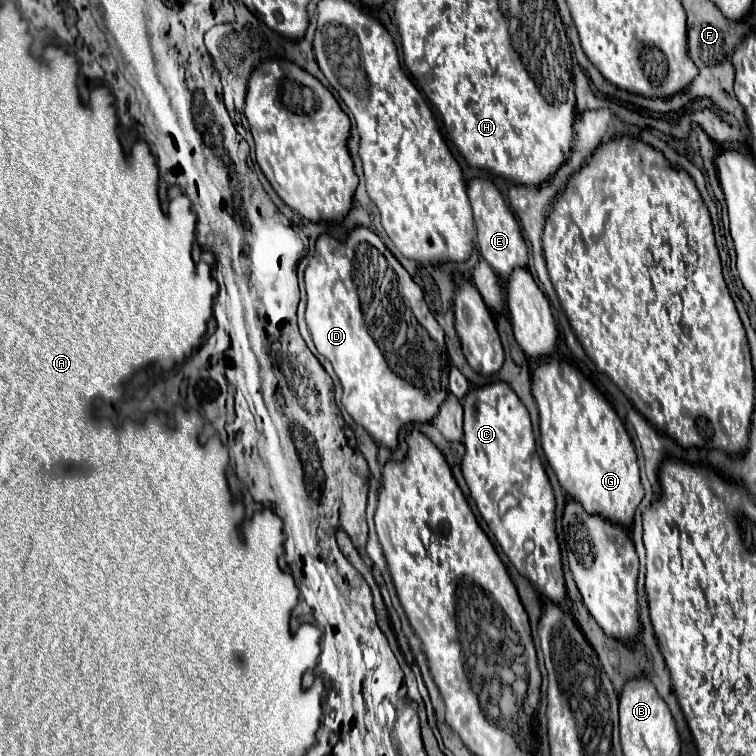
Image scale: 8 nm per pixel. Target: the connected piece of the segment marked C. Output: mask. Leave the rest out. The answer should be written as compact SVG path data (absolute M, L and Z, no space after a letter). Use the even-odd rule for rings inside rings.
M503 381L471 389L463 399L463 409L463 443L467 451L461 469L481 517L517 571L527 577L541 595L561 603L565 599L565 581L561 571L561 550L555 537L555 497L535 449L529 411ZM507 493L517 497L517 505L501 513L499 501ZM528 540L534 543L532 553L525 551L524 544Z

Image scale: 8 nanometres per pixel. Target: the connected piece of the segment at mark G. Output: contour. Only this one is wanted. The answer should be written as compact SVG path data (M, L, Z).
M543 361L533 371L533 397L541 417L541 445L561 487L575 501L581 501L589 515L601 515L611 523L631 527L635 509L643 499L641 475L633 441L615 409L595 391L587 389L587 379L573 367L557 361Z

